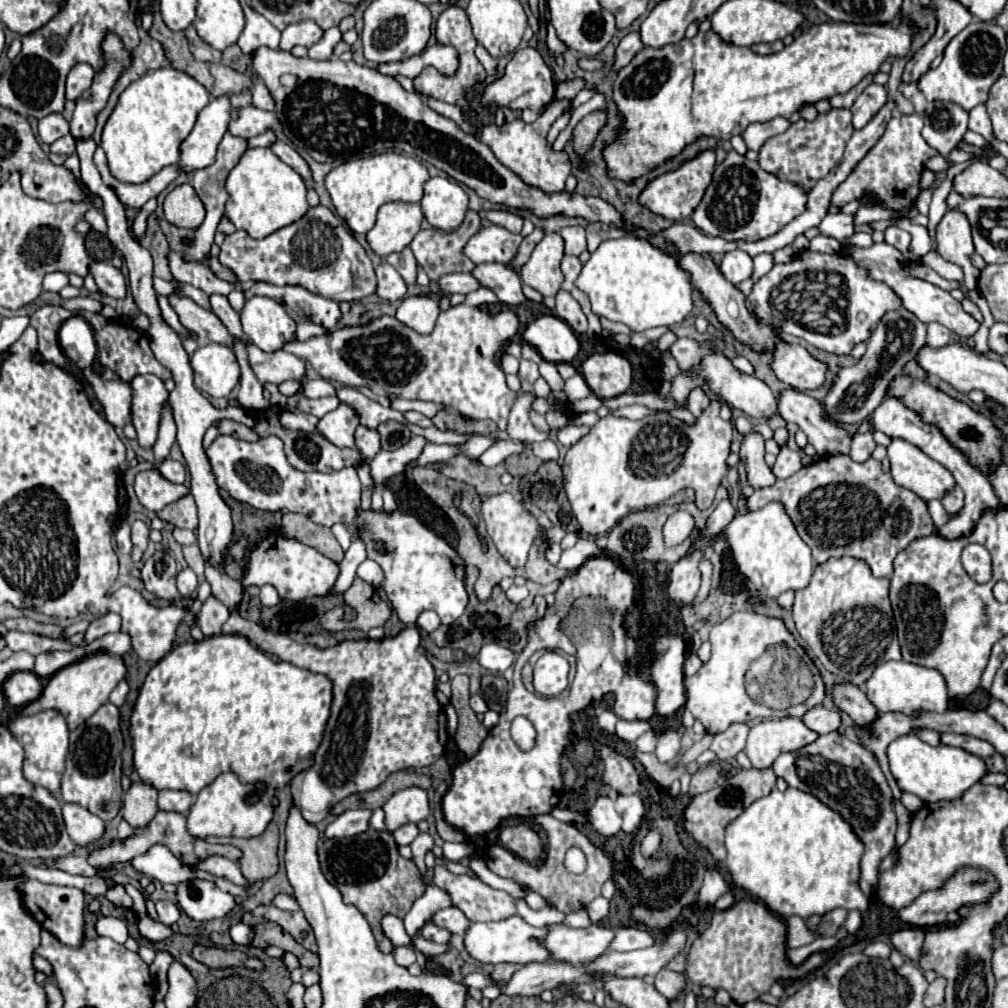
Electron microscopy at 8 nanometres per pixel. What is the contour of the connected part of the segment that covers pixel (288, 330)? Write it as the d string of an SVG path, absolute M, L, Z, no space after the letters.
M270 297L246 299L244 309L240 311L240 321L244 335L266 353L276 351L284 341L294 339L296 321Z

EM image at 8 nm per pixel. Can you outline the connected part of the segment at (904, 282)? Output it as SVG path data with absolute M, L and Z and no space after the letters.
M874 243L868 249L852 247L852 249L844 249L842 253L848 255L856 265L866 269L868 277L886 283L900 297L902 307L908 309L910 313L914 313L922 323L932 323L932 321L942 323L944 327L948 327L950 331L954 331L954 333L958 333L962 337L972 337L978 331L980 323L974 317L970 317L968 313L964 313L962 305L948 291L944 291L944 289L940 289L940 287L936 287L936 285L932 285L928 281L922 281L918 277L912 277L906 271L906 267L904 267L902 253L898 249L894 249L892 245L888 245L888 243Z

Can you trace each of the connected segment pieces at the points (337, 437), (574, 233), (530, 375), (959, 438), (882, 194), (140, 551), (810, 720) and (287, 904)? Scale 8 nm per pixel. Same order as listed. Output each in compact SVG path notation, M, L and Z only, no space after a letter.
M342 403L338 409L334 409L332 413L324 415L318 421L316 431L324 439L334 443L336 447L354 447L354 431L356 431L356 427L358 427L356 411Z
M580 225L564 227L562 237L564 237L564 243L566 243L566 249L564 249L566 255L576 255L578 257L586 249L586 231L584 231L584 227L580 227Z
M520 359L520 371L518 371L518 377L522 381L528 381L528 383L534 383L540 373L538 373L538 365L534 361L528 361L528 359Z
M910 375L896 377L888 387L888 395L902 399L906 403L906 407L920 413L926 423L936 425L944 433L944 437L948 437L948 441L954 447L958 447L968 457L968 461L976 469L980 469L984 475L990 473L998 463L1002 463L1002 451L1000 451L1002 449L1002 437L1000 437L1000 431L994 427L994 423L988 417L972 411L966 403L960 403L960 401L948 397L946 393L942 393L940 389L936 389L934 385L930 385L928 381L914 379Z
M898 115L888 121L888 127L880 141L868 151L868 155L858 163L858 167L850 173L850 177L834 191L832 205L842 207L852 199L864 197L864 191L870 189L876 195L878 205L890 209L912 207L920 193L920 175L922 165L928 157L936 155L936 151L924 141L922 131L922 115Z
M134 521L132 523L132 561L138 563L148 547L148 533L150 529L146 527L144 521Z
M814 707L810 709L802 721L812 729L816 731L818 735L824 735L824 733L830 733L830 731L838 731L840 729L840 713L836 709L826 709L826 707Z
M279 893L275 896L273 899L273 904L283 910L288 911L298 911L300 910L300 907L296 901L296 899L293 896Z

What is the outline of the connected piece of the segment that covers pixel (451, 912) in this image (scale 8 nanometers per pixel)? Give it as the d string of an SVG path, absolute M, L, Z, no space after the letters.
M446 907L440 909L432 915L432 923L440 925L442 929L448 929L450 933L464 933L468 929L468 919L464 917L464 913L456 907Z

